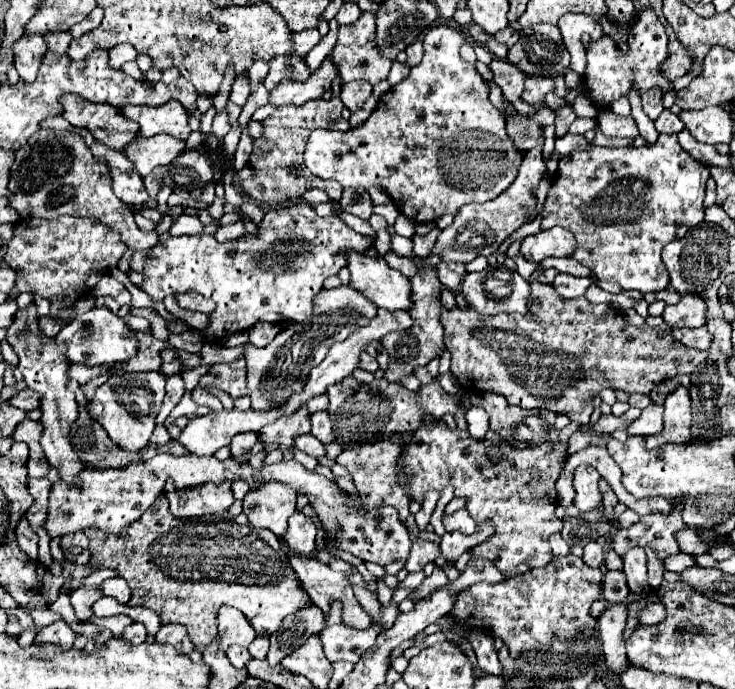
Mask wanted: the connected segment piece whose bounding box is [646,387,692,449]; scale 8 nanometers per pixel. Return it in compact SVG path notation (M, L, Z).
M678 387L664 401L664 431L650 435L648 449L662 447L666 443L688 443L692 441L692 405L686 387Z

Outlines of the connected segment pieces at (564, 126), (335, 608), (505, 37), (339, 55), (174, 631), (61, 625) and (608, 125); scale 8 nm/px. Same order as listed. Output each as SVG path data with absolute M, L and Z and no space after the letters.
M570 107L556 111L556 123L554 123L556 135L566 135L568 127L570 127L570 121L574 121L574 119L576 119L576 113Z
M332 601L330 613L326 615L326 625L338 625L338 623L342 623L342 603Z
M502 29L502 31L498 31L496 35L494 35L500 43L504 43L506 47L512 47L516 41L518 41L518 37L520 37L520 33L518 31L514 31L514 29Z
M362 13L354 25L342 25L332 57L334 57L334 63L338 65L338 71L344 83L364 79L376 85L382 79L386 79L392 67L392 59L384 57L376 45L376 13Z
M172 623L162 625L160 631L156 633L156 641L172 645L180 655L188 655L190 651L194 651L194 645L190 643L190 639L186 637L186 631L180 625L172 625Z
M60 619L52 625L42 627L34 643L54 643L54 645L60 645L62 649L70 649L74 645L74 639L76 639L76 633L66 625L66 621Z
M600 113L598 129L606 137L638 137L638 129L632 117L620 117L616 113Z

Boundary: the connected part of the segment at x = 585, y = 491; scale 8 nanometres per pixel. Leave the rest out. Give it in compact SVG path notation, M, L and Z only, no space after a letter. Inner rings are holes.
M580 465L574 473L574 505L586 513L586 511L602 511L602 495L598 489L600 473L590 465Z

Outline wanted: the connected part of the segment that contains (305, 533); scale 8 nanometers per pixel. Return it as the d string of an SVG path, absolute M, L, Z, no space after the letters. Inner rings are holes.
M296 511L288 521L288 531L282 535L290 549L300 553L302 557L308 557L316 547L316 533L318 527L310 517L306 517L302 511Z

